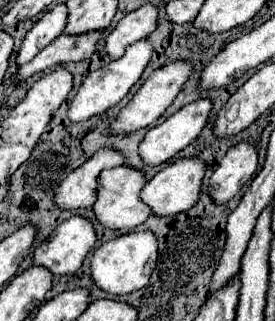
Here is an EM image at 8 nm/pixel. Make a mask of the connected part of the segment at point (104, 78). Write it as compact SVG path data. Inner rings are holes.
M142 39L142 41L136 41L134 45L130 45L130 47L126 49L126 53L124 53L120 59L110 61L110 63L106 63L104 67L100 67L98 71L90 73L90 75L82 81L82 85L80 85L80 89L78 89L78 93L76 93L76 97L70 101L68 119L70 119L72 123L80 123L80 121L86 121L86 119L90 119L90 117L94 117L94 115L102 115L108 107L120 103L120 101L128 95L130 87L140 79L140 75L142 75L142 71L146 69L150 57L152 57L152 45L148 45L148 41Z

